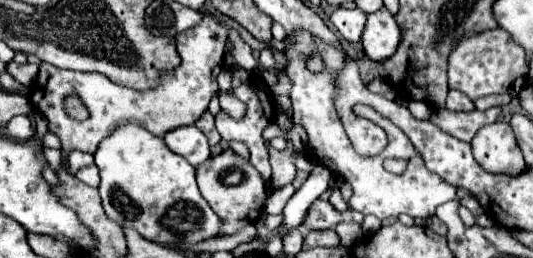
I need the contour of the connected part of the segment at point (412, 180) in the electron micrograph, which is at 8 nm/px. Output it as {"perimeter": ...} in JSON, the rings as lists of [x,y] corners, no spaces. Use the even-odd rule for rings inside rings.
{"perimeter":[[[298,30],[294,32],[288,40],[286,40],[286,66],[284,72],[288,74],[290,82],[292,82],[292,90],[290,90],[290,100],[292,100],[292,110],[294,110],[294,124],[302,126],[308,134],[308,148],[306,152],[310,154],[312,160],[322,160],[328,158],[336,172],[352,184],[352,198],[350,198],[350,208],[358,210],[362,214],[374,214],[380,220],[386,218],[398,218],[398,214],[410,214],[412,218],[430,218],[434,216],[436,208],[448,200],[456,198],[456,188],[446,184],[438,174],[430,172],[424,166],[424,160],[418,156],[418,152],[414,150],[414,146],[410,144],[410,140],[406,138],[406,134],[394,126],[390,120],[386,120],[384,116],[376,114],[372,108],[368,106],[356,106],[354,114],[372,120],[374,124],[378,124],[380,128],[384,128],[384,132],[388,134],[388,146],[382,152],[382,156],[378,158],[360,158],[356,156],[350,140],[346,138],[346,132],[342,128],[340,116],[334,108],[334,100],[336,100],[336,90],[338,90],[338,74],[342,72],[342,68],[346,66],[346,52],[342,48],[330,46],[324,40],[320,40],[318,36],[306,32],[306,30]],[[316,56],[322,60],[324,70],[320,74],[314,74],[308,70],[306,62]],[[386,158],[406,158],[408,166],[402,174],[392,174],[388,170],[384,170],[384,160]]]}

